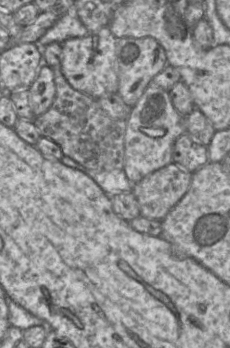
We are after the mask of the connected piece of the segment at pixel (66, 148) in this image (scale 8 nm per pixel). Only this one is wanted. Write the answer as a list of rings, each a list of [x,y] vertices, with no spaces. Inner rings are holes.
[[[52,68],[56,95],[50,108],[33,119],[41,136],[57,143],[65,156],[80,165],[97,171],[123,169],[126,120],[107,115],[97,99],[75,90],[62,74],[61,68]]]

